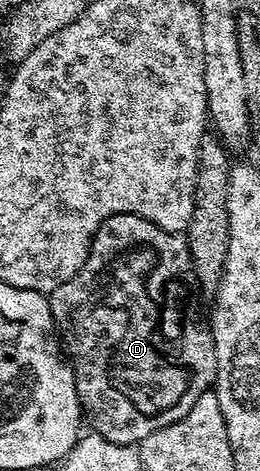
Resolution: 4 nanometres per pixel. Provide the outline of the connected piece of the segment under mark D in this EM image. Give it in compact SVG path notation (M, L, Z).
M135 213L112 215L109 223L99 227L88 259L82 265L80 272L72 275L72 279L60 283L60 287L56 287L48 296L55 326L62 334L67 352L70 351L74 355L74 357L72 356L72 368L78 388L78 398L82 400L83 406L89 412L90 409L94 412L94 421L98 424L95 426L97 432L102 436L108 437L112 441L137 446L152 432L184 419L184 415L188 415L188 411L192 411L192 407L196 407L196 399L200 399L200 395L211 392L212 386L217 382L218 356L216 355L214 334L211 326L207 322L206 325L202 322L202 309L198 306L198 297L200 298L198 276L194 270L189 240L183 234L164 231L156 223L147 221Z

